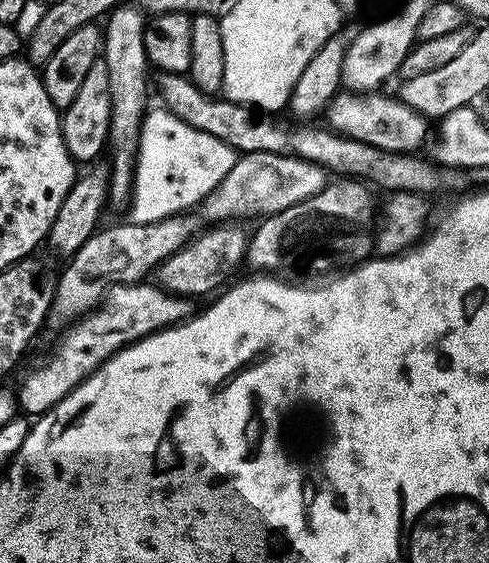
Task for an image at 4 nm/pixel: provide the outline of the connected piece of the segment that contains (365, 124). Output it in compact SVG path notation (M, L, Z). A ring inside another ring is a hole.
M340 91L326 106L324 110L325 124L335 133L341 133L343 137L351 137L353 141L368 143L377 149L383 149L385 153L413 154L426 141L427 118L418 113L412 107L408 107L397 96L385 97L385 92L356 93L353 91Z

